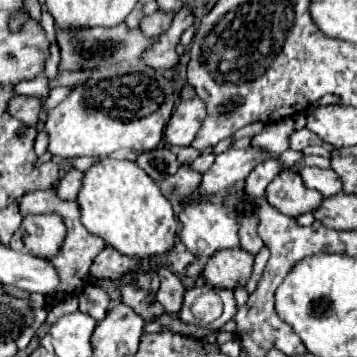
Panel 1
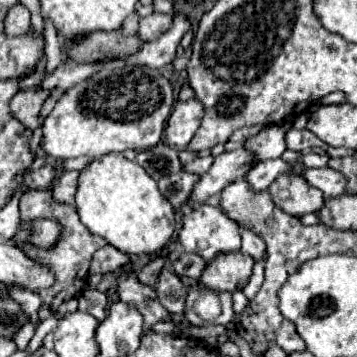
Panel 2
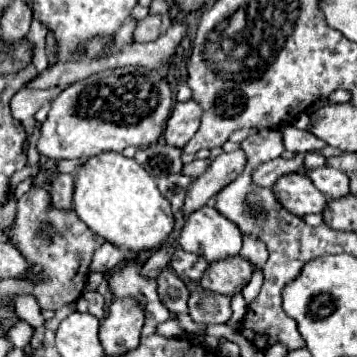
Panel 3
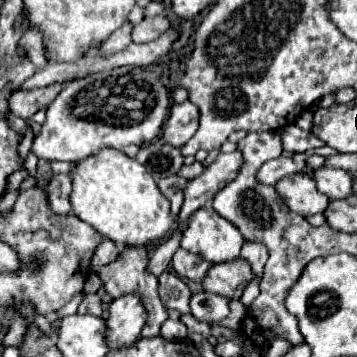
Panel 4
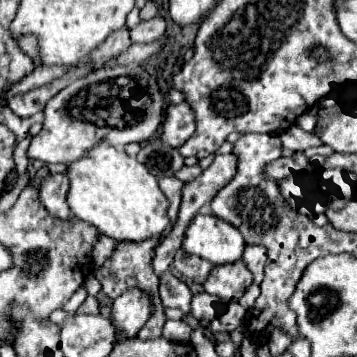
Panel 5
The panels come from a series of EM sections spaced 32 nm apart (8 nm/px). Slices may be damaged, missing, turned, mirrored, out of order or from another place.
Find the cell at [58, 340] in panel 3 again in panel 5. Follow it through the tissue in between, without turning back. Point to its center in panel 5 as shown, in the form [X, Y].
[87, 340]

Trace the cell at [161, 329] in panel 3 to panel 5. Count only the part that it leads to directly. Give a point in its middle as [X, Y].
[178, 332]

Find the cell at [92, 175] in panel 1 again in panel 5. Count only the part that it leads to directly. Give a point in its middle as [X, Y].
[122, 200]

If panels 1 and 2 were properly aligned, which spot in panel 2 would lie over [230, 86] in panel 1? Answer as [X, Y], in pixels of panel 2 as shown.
[230, 86]

